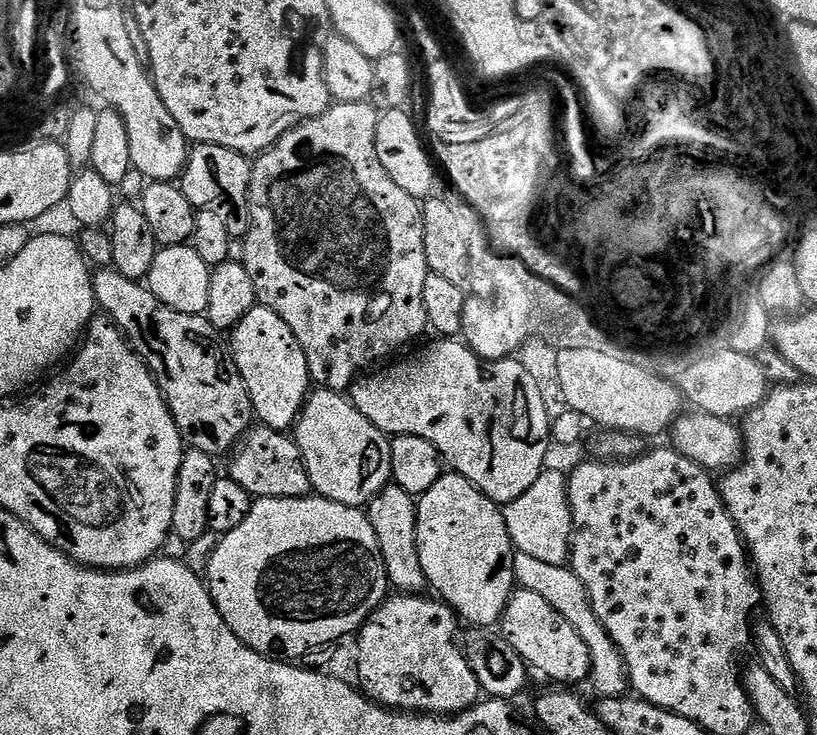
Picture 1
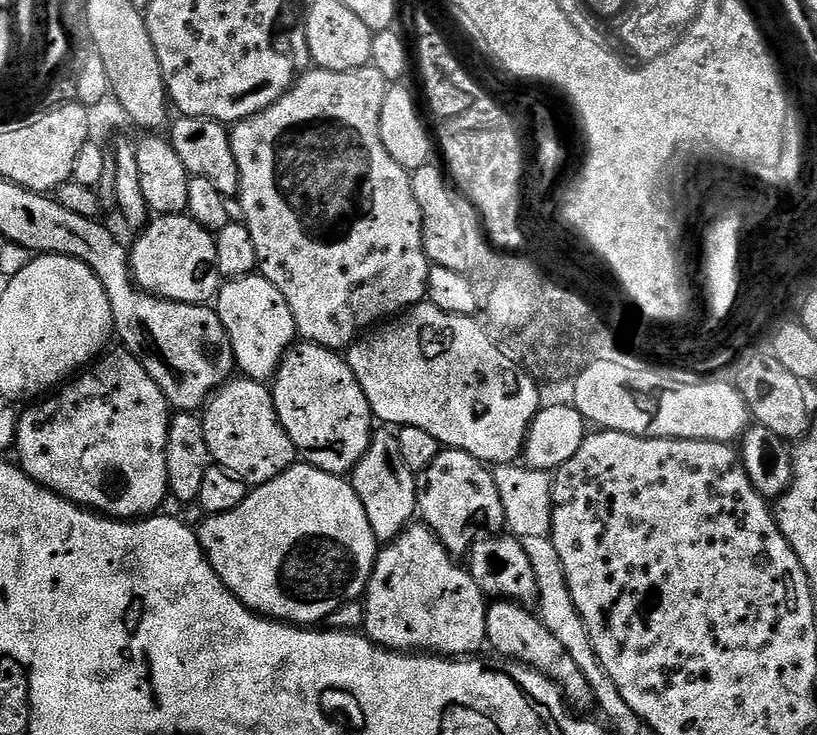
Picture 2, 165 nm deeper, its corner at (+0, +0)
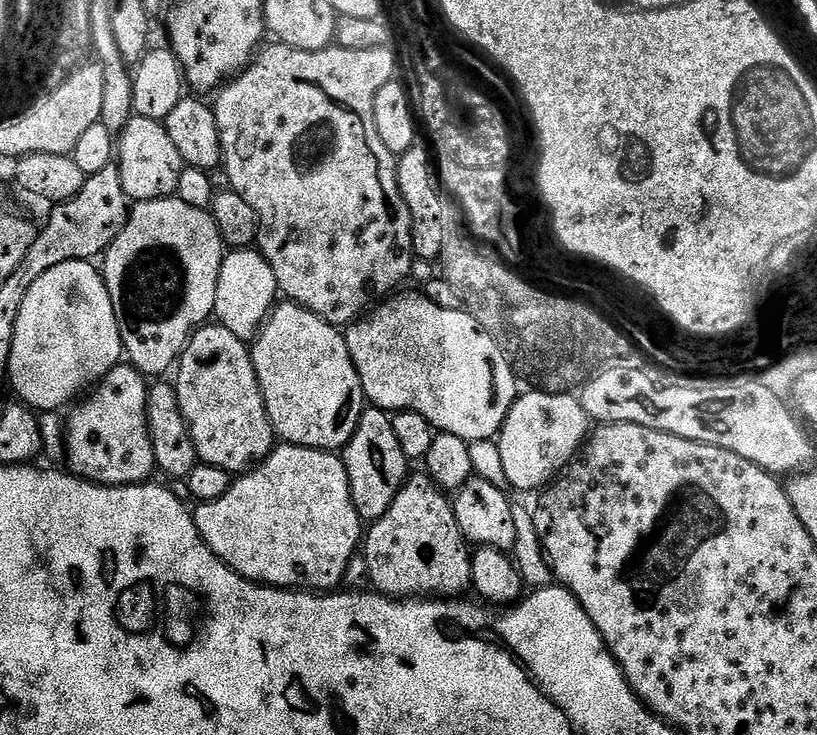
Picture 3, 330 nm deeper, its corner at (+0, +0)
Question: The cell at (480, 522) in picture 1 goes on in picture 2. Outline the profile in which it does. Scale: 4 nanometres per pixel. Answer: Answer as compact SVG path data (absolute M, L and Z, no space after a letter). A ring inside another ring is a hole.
M444 448L440 457L425 472L419 473L416 506L419 519L427 524L453 558L460 558L463 552L465 555L483 533L480 532L483 528L488 531L485 533L496 534L505 527L495 475L473 456L457 448Z

